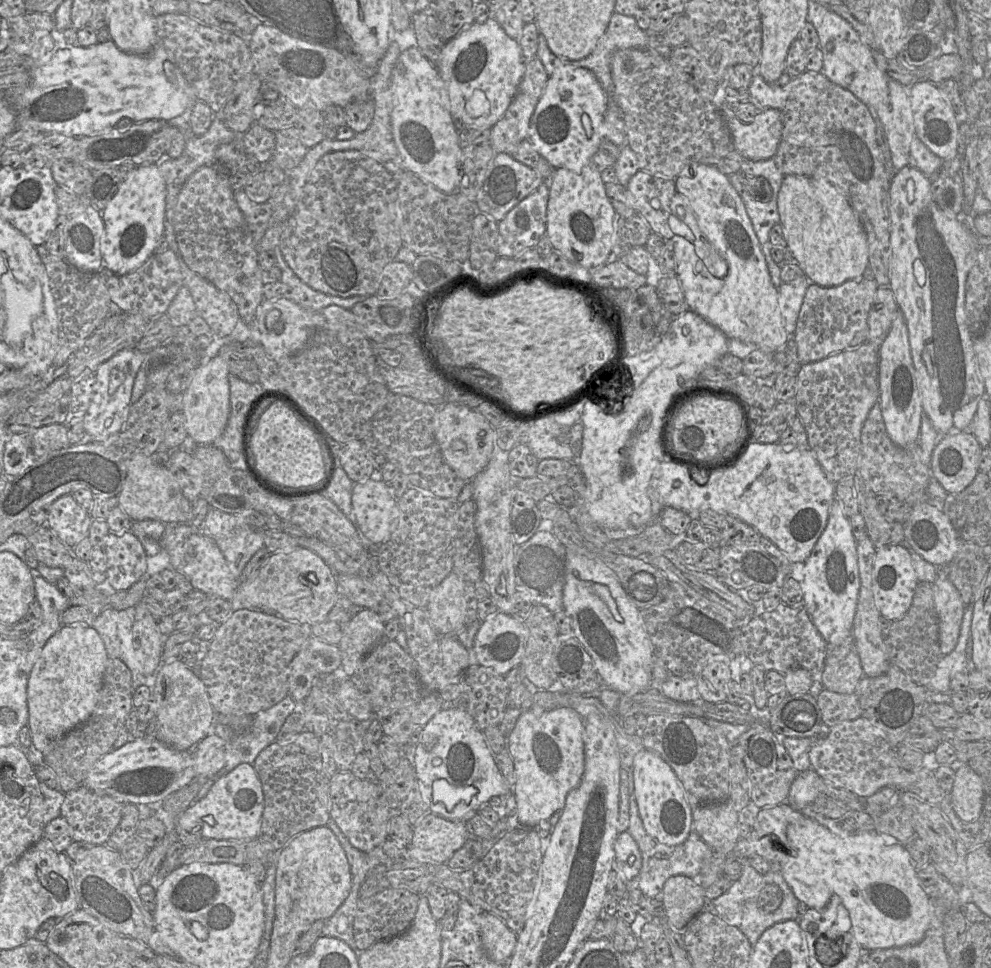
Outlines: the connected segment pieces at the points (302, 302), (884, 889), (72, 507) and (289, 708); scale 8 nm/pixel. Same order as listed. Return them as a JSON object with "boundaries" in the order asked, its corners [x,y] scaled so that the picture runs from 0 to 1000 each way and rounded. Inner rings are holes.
{"boundaries":[[[[282,254],[276,256],[280,275],[284,278],[283,291],[286,293],[286,307],[299,313],[313,322],[324,322],[327,318],[339,315],[354,320],[361,312],[372,306],[356,306],[345,308],[319,301],[308,293],[289,272]]],[[[816,845],[795,852],[793,871],[783,863],[781,865],[793,877],[785,899],[802,927],[816,938],[831,939],[839,927],[845,925],[857,942],[861,966],[869,979],[911,978],[925,975],[932,969],[941,948],[941,935],[927,912],[924,904],[926,897],[923,897],[913,874],[904,866],[885,858],[855,861],[849,855],[835,855]]],[[[72,510],[59,514],[50,524],[46,542],[70,566],[87,556],[93,535]]],[[[291,717],[286,723],[271,732],[260,736],[257,739],[219,739],[218,745],[226,749],[226,753],[232,753],[234,761],[229,764],[232,768],[230,785],[224,795],[226,800],[234,796],[244,788],[255,789],[260,780],[271,770],[277,767],[289,742],[297,736],[299,724]]]]}

